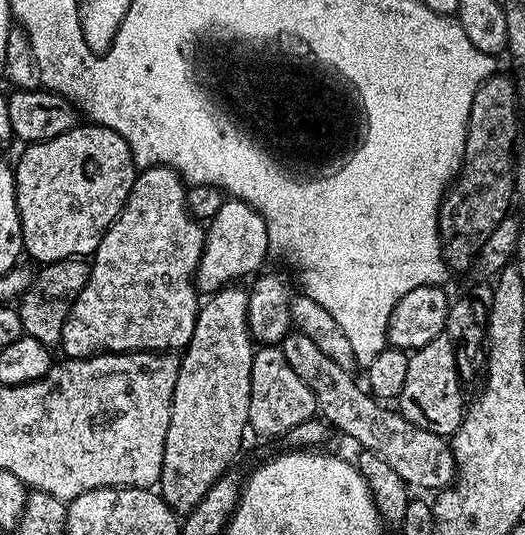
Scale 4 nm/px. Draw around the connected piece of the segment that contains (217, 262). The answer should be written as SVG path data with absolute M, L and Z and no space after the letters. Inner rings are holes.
M229 198L222 201L219 212L210 219L206 231L205 250L199 267L199 288L210 294L234 281L237 276L252 275L271 248L266 221L249 202Z

